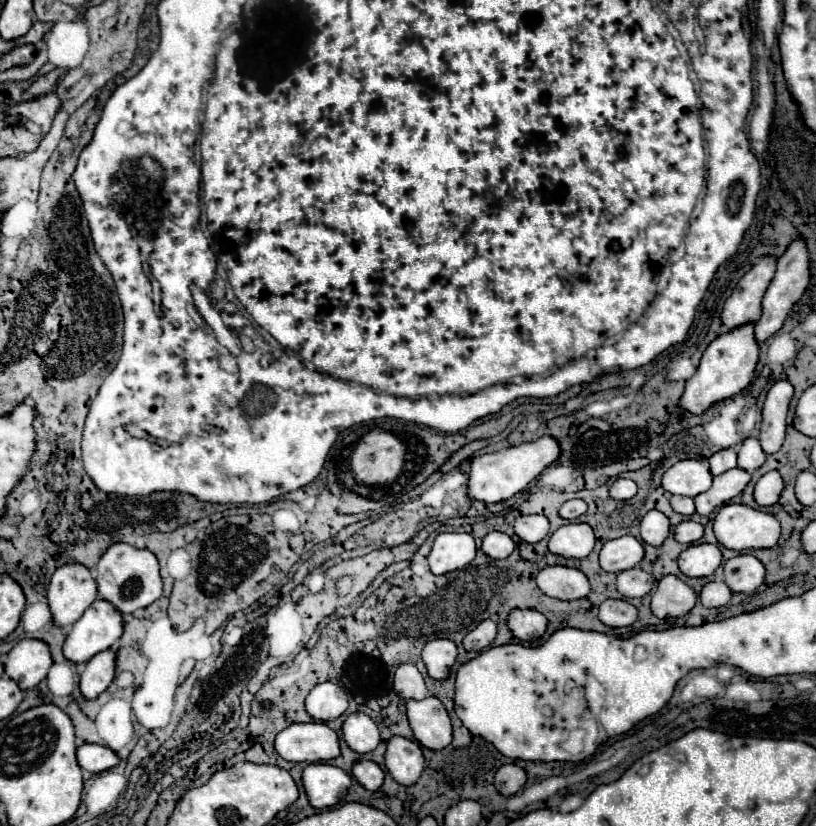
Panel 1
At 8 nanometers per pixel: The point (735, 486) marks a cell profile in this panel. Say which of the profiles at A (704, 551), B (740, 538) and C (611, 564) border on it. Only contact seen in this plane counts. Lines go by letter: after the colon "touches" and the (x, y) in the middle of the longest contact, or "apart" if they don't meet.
A: apart
B: touches (721, 507)
C: apart

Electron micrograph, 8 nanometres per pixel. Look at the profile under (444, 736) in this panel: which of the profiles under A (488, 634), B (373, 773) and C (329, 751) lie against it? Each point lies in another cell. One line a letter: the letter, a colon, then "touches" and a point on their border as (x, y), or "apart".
A: apart
B: apart
C: apart

